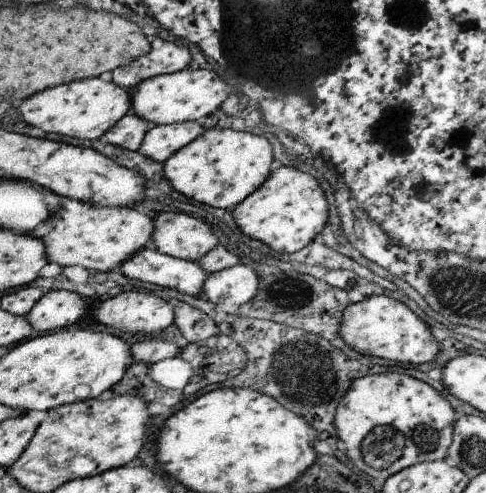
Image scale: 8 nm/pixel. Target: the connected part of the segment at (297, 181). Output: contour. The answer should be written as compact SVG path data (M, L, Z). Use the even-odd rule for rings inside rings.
M279 167L275 172L258 188L251 193L245 200L242 200L237 207L233 207L232 215L235 224L245 236L260 240L263 244L269 245L275 252L294 253L301 250L313 241L315 234L325 228L328 222L327 198L323 190L319 188L317 180L311 178L309 174L295 170L292 167Z

